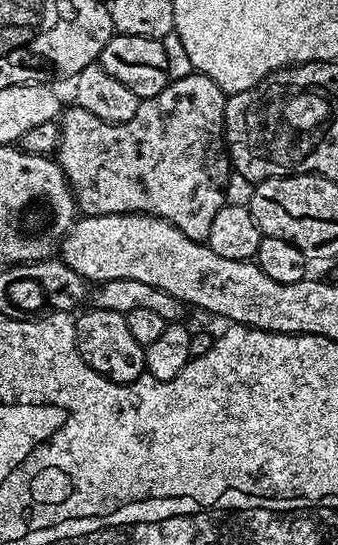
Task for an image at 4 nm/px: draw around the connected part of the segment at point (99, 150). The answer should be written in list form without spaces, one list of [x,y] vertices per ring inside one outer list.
[[[188,72],[182,78],[174,77],[168,86],[159,92],[159,96],[141,99],[139,112],[126,122],[104,122],[99,120],[99,116],[91,116],[87,108],[76,104],[69,104],[62,109],[59,115],[59,125],[61,127],[61,142],[55,151],[56,161],[60,162],[61,170],[65,173],[65,178],[69,181],[69,186],[73,189],[73,198],[77,201],[77,209],[82,215],[90,214],[151,214],[155,218],[167,220],[179,232],[183,232],[191,240],[205,242],[211,232],[211,224],[215,221],[215,212],[219,212],[225,203],[225,185],[231,173],[231,163],[225,144],[225,99],[227,95],[205,74]]]

